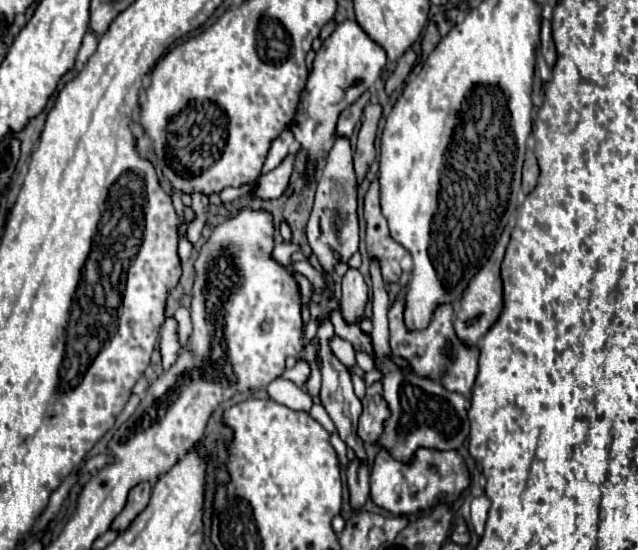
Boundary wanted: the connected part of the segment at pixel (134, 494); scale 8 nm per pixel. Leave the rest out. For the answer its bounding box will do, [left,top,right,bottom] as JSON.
[111,481,151,531]

